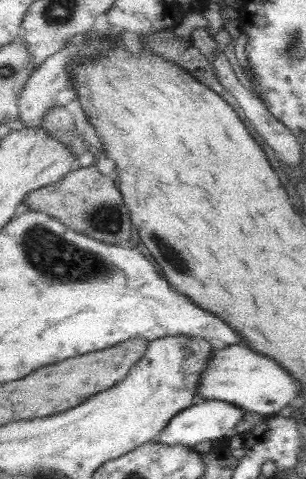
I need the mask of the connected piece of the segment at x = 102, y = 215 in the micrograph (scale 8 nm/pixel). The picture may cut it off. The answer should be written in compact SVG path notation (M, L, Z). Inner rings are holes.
M96 165L79 167L61 181L32 191L26 197L23 207L53 215L55 219L62 220L67 227L83 232L83 235L94 236L103 243L127 246L131 239L133 223L129 223L131 213L125 205L124 195L115 182L103 175Z

